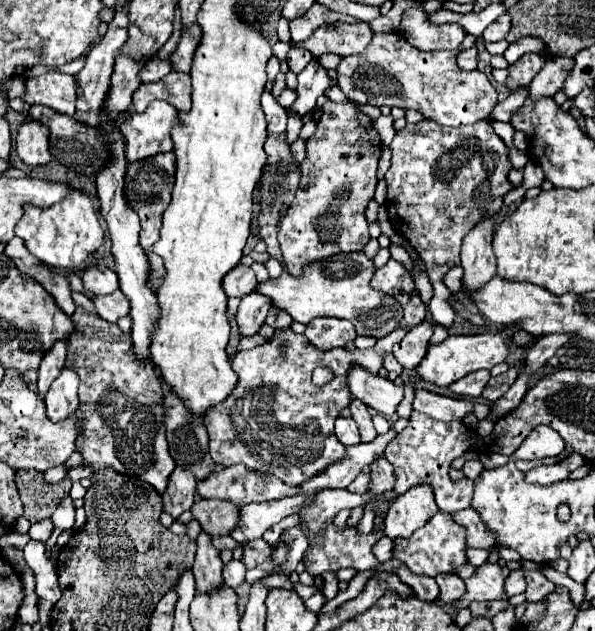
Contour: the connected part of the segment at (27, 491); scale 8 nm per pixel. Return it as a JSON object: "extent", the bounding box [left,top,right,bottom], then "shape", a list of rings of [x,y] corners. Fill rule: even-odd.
{"extent":[16,470,70,522],"shape":[[[16,470],[16,486],[24,502],[24,518],[30,522],[50,518],[70,490],[70,480],[48,484],[38,470]]]}

